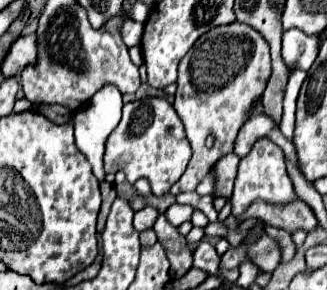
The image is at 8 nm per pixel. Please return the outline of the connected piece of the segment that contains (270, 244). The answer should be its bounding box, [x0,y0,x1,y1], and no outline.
[248,235,280,271]

